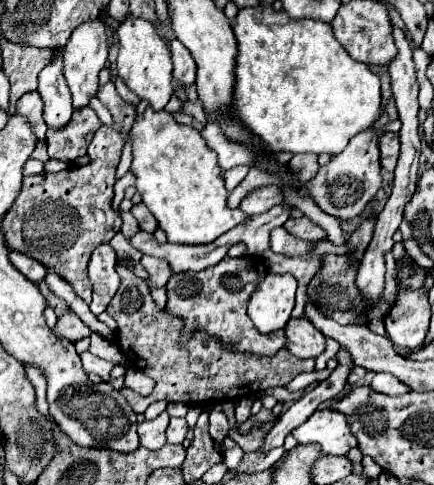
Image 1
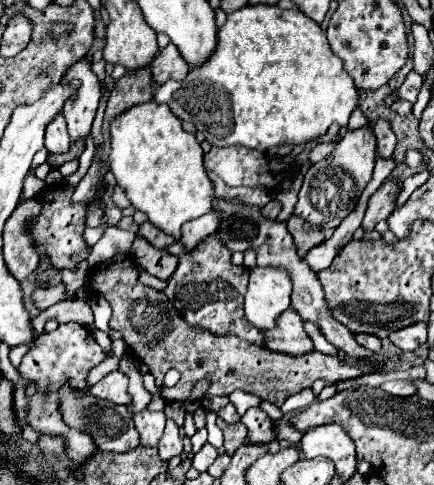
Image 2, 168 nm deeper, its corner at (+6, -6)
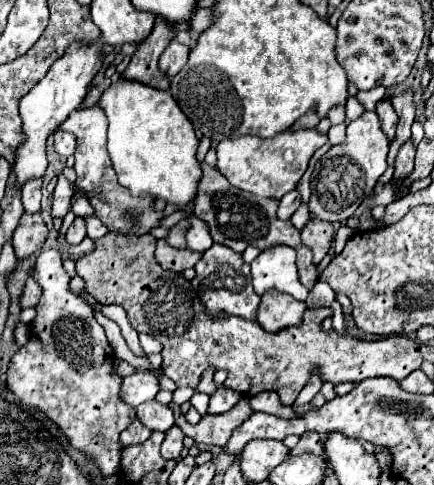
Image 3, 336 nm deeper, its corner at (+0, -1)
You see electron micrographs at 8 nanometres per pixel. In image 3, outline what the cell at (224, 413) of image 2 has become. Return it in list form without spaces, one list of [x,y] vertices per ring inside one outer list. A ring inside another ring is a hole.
[[[218,387],[218,391],[210,397],[210,407],[208,407],[208,413],[226,413],[230,411],[238,401],[242,399],[242,395],[236,395],[236,391],[232,389],[226,389],[226,387]]]

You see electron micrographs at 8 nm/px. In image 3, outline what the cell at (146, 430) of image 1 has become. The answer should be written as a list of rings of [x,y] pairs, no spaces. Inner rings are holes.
[[[148,401],[142,403],[136,409],[136,417],[140,419],[140,423],[144,427],[148,427],[150,431],[168,431],[174,425],[174,417],[172,417],[172,409],[168,405],[162,405],[158,401]]]

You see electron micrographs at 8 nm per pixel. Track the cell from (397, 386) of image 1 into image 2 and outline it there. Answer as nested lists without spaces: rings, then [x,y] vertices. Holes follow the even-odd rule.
[[[402,380],[384,382],[380,388],[384,392],[390,392],[392,396],[412,396],[412,394],[416,394],[416,386],[410,384],[410,382],[402,382]]]

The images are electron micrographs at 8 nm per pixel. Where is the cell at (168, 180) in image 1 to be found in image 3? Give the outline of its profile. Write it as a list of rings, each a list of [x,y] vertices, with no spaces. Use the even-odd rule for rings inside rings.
[[[120,79],[102,93],[100,107],[108,117],[108,153],[118,173],[118,181],[128,187],[132,195],[150,195],[152,199],[166,201],[166,205],[174,205],[180,209],[188,207],[196,199],[198,181],[202,179],[202,169],[196,159],[196,149],[200,141],[194,135],[192,123],[180,111],[172,95],[144,83]]]

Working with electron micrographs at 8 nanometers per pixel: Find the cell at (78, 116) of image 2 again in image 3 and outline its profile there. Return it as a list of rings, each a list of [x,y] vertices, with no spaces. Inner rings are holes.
[[[98,103],[92,105],[92,107],[86,107],[86,109],[76,109],[70,113],[70,117],[60,125],[60,129],[64,131],[70,131],[76,135],[76,165],[74,165],[74,171],[78,173],[78,179],[76,179],[76,187],[78,189],[84,189],[94,211],[96,211],[96,217],[110,229],[110,231],[120,231],[120,233],[134,233],[134,235],[144,235],[148,233],[152,227],[158,225],[158,221],[164,217],[160,211],[154,211],[152,205],[154,201],[146,195],[140,195],[140,197],[132,197],[132,193],[122,187],[116,179],[116,171],[110,163],[110,157],[108,157],[108,151],[106,151],[106,127],[108,127],[108,121],[106,121],[106,115],[104,111],[100,111]]]

